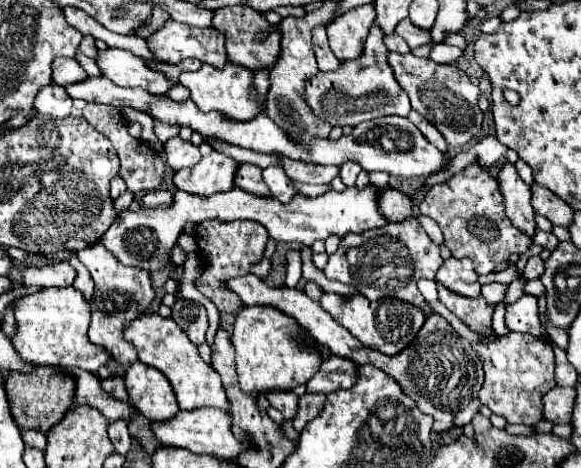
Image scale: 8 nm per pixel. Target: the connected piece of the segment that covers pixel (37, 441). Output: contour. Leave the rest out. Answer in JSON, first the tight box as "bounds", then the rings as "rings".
{"bounds":[21,430,47,450],"rings":[[[21,430],[21,436],[23,436],[23,442],[25,442],[25,444],[45,450],[47,438],[45,438],[43,432],[39,432],[39,430]]]}

